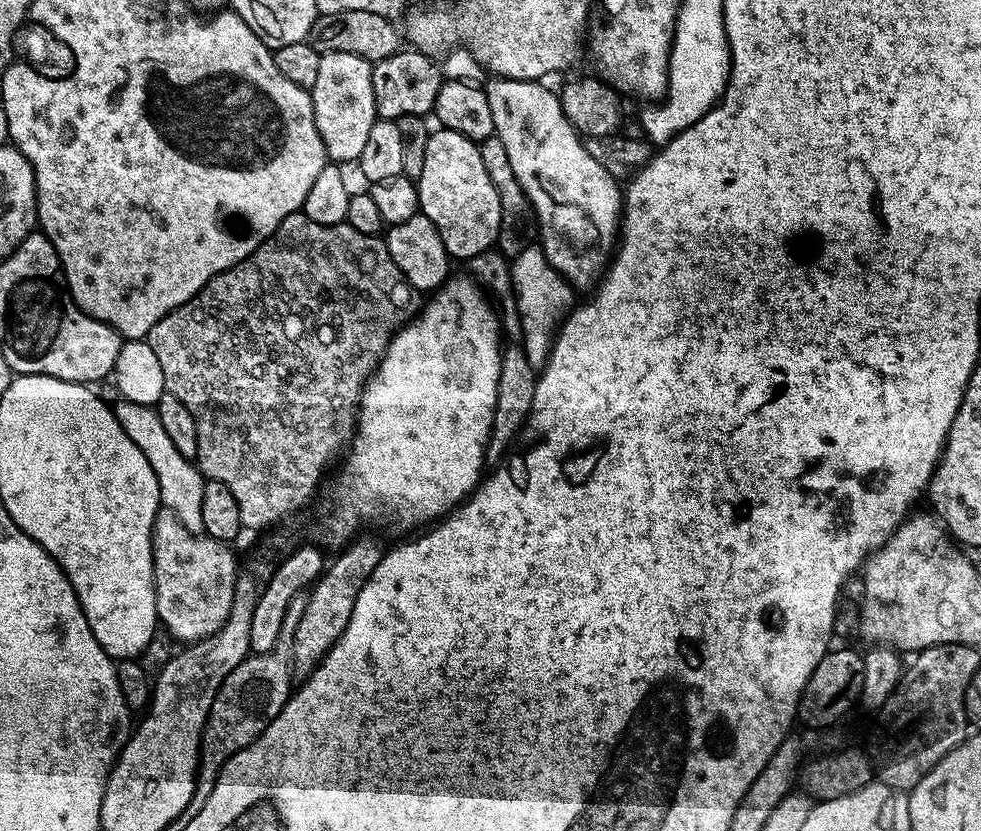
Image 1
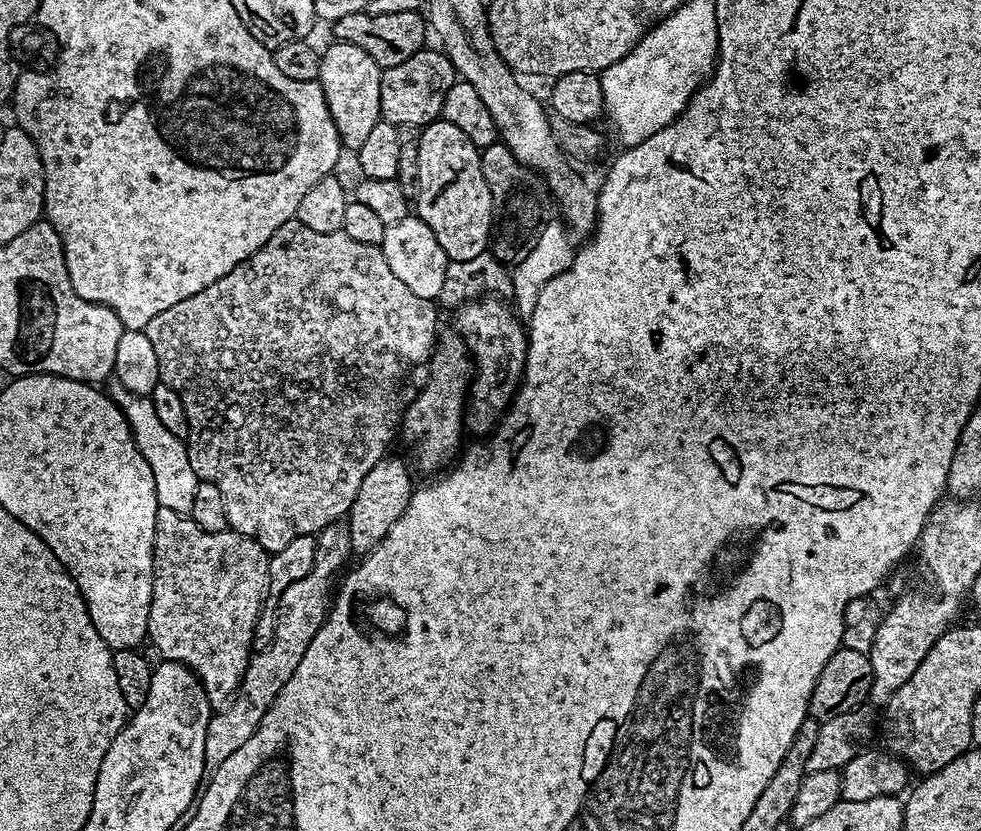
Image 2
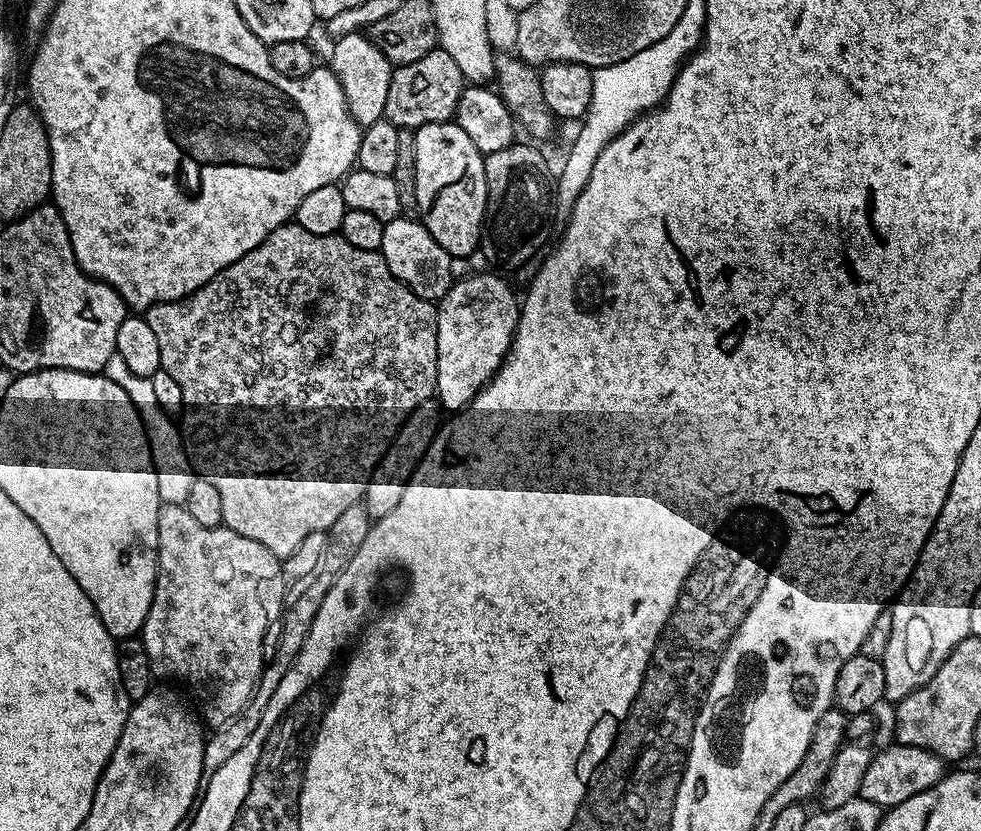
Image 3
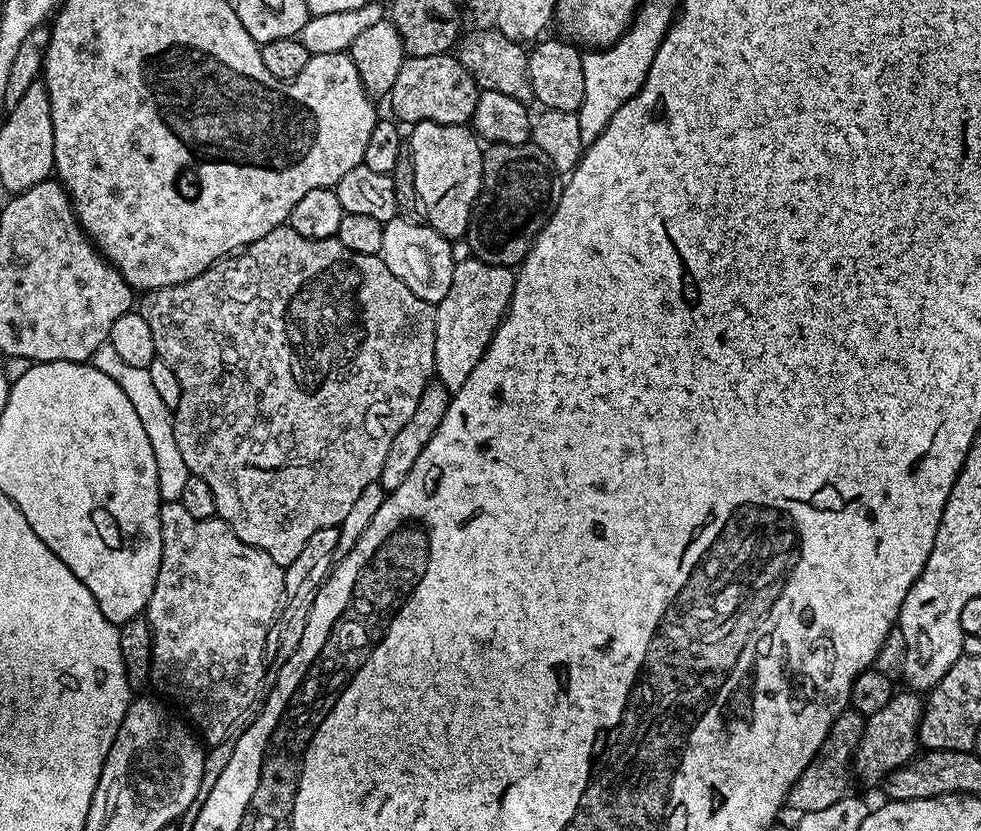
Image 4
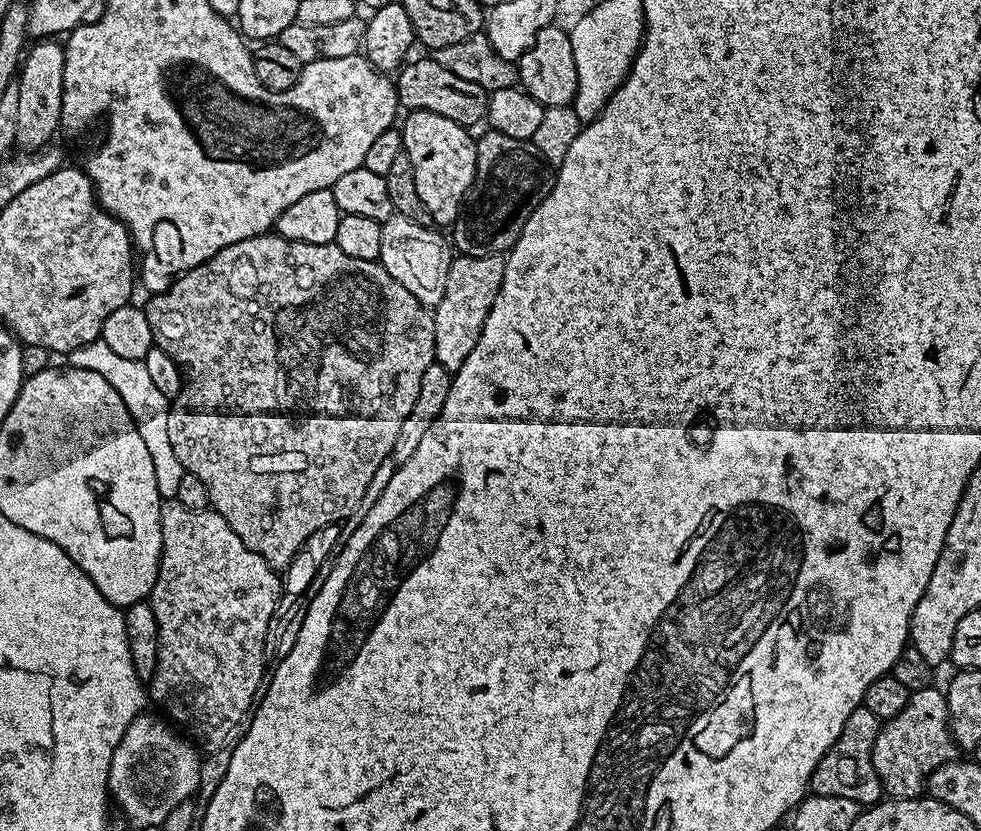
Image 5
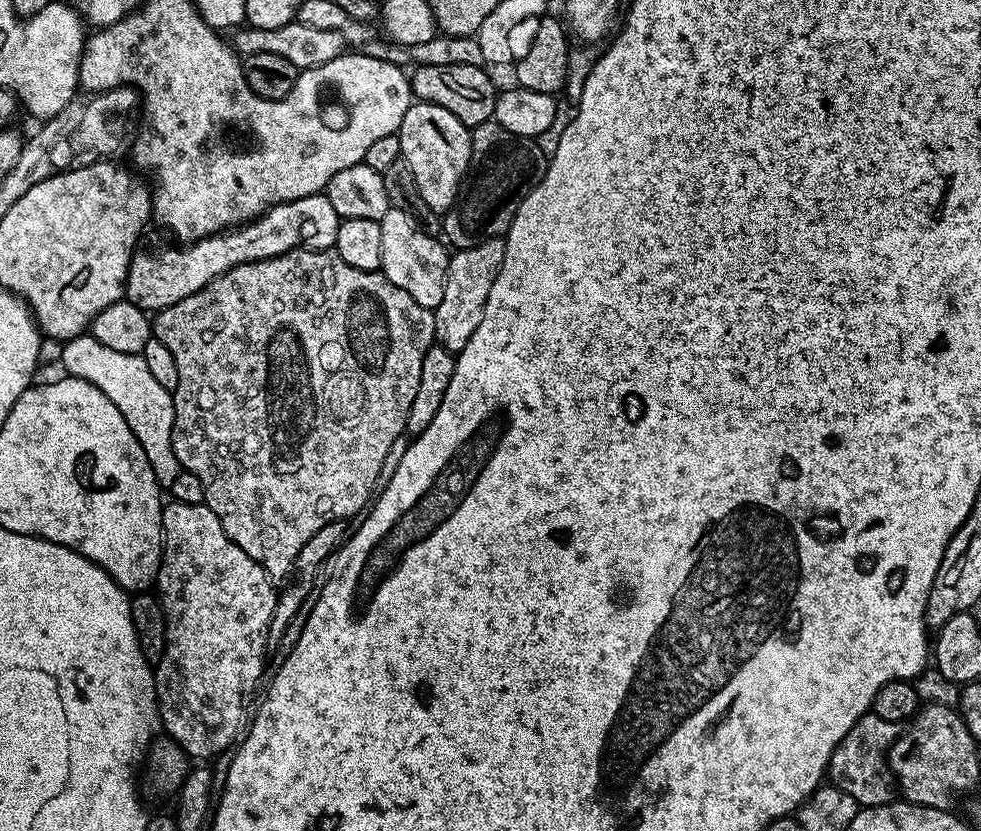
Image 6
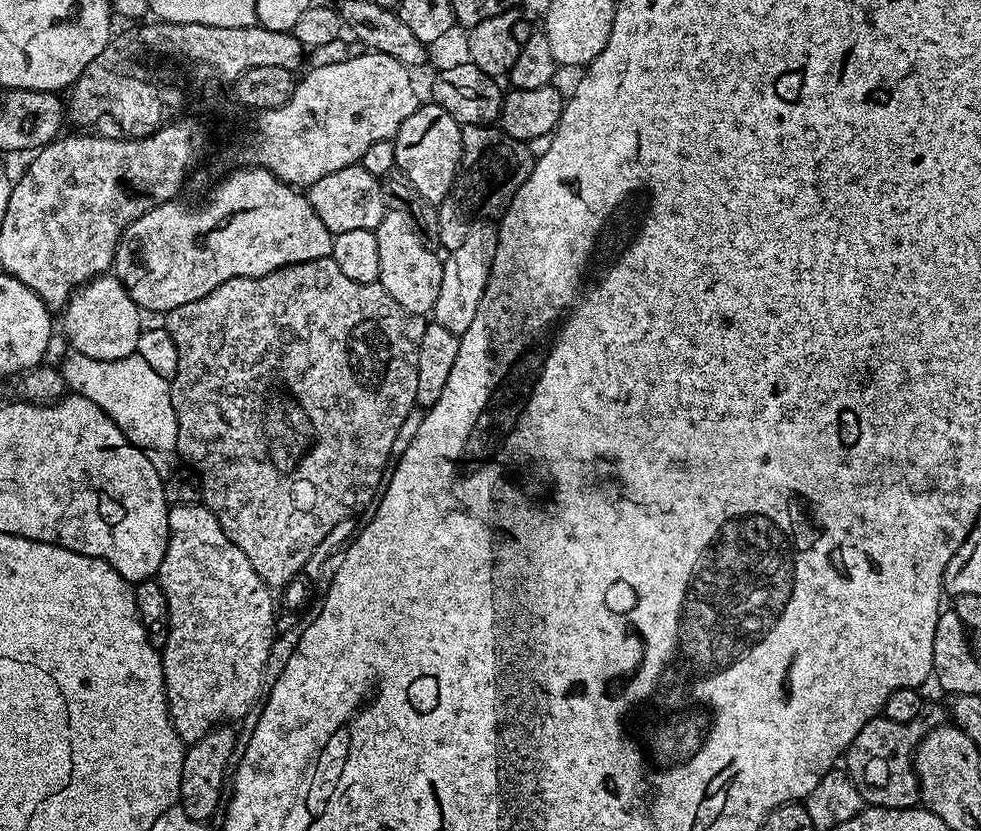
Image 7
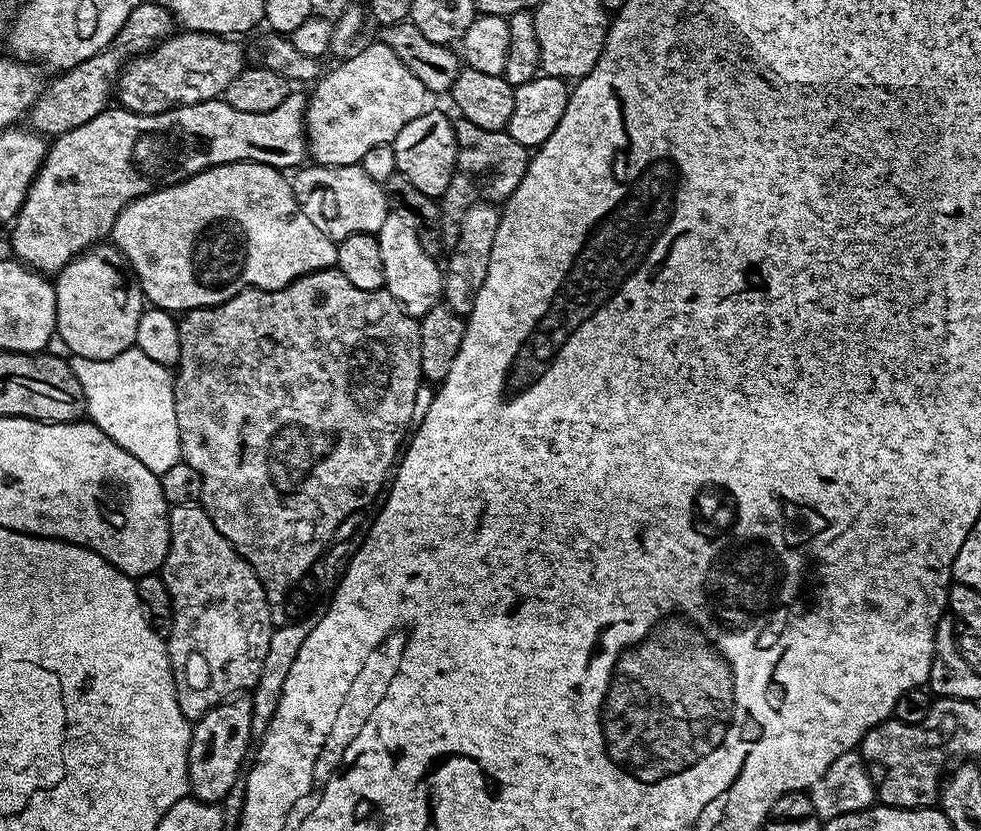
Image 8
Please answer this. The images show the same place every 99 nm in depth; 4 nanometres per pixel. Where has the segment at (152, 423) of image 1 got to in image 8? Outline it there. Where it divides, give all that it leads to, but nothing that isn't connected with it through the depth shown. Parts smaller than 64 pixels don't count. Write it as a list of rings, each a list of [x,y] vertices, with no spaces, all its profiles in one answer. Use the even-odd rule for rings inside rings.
[[[135,346],[109,360],[72,356],[70,363],[78,382],[82,382],[82,394],[88,407],[86,416],[91,423],[97,424],[107,436],[114,438],[114,442],[118,442],[122,450],[134,454],[134,458],[138,458],[138,462],[142,462],[142,466],[146,466],[146,470],[150,470],[156,476],[170,470],[170,466],[181,463],[176,389],[173,373],[169,369],[154,362],[154,358],[146,358],[146,354],[142,354]]]

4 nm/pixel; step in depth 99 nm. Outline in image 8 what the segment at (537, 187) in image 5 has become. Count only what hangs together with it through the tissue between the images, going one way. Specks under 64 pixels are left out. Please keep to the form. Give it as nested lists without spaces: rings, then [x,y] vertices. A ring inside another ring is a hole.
[[[463,118],[457,119],[455,125],[456,147],[459,149],[456,153],[456,169],[450,178],[450,186],[446,186],[443,196],[439,197],[438,200],[440,205],[440,239],[443,247],[448,250],[453,248],[458,242],[460,223],[466,214],[466,210],[470,210],[475,204],[481,202],[503,202],[509,200],[514,194],[514,190],[518,190],[518,182],[522,182],[530,159],[529,149],[523,148],[518,142],[514,142],[514,138],[510,138],[507,130],[503,132],[482,130],[478,126],[474,126],[474,122]]]

